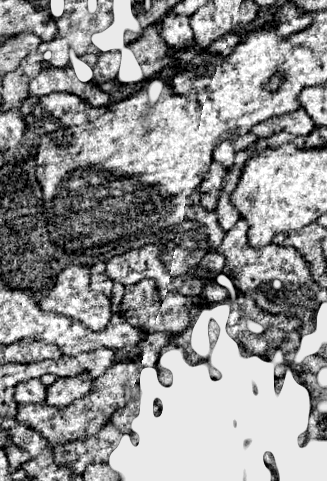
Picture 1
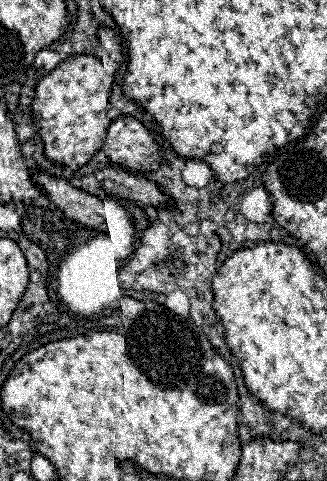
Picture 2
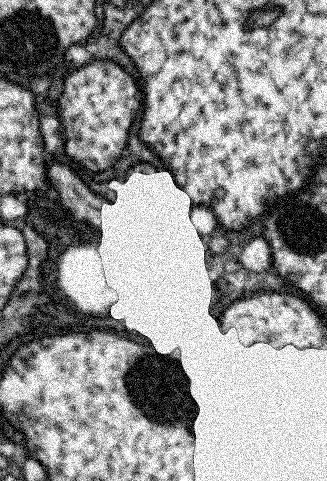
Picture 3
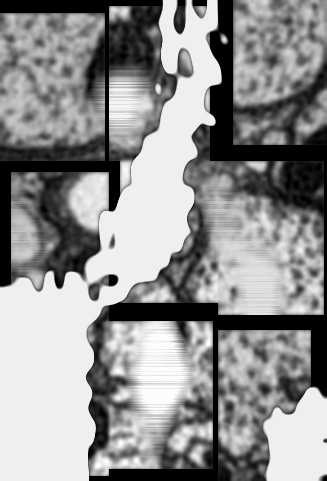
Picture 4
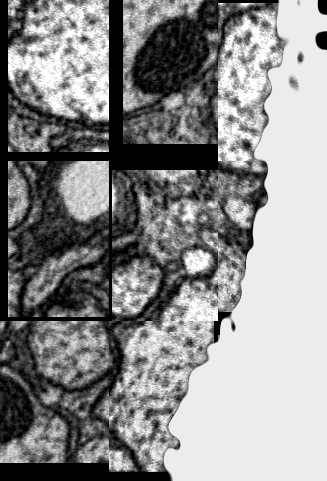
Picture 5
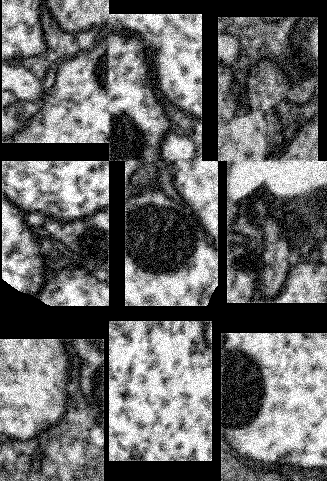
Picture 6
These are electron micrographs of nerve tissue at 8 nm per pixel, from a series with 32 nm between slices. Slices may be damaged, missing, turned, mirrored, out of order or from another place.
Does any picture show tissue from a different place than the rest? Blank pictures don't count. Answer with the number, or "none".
1

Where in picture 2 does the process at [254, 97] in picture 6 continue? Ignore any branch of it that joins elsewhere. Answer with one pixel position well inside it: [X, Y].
[129, 145]

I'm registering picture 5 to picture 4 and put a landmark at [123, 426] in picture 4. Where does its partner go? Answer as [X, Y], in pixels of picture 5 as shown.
[45, 430]

